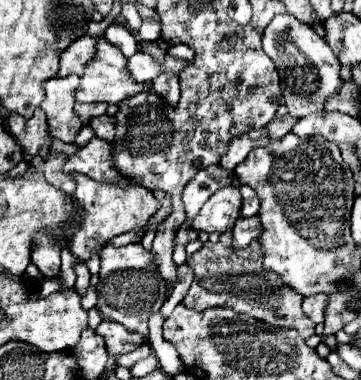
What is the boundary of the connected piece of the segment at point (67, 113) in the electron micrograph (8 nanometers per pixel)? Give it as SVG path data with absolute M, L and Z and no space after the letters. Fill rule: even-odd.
M66 76L66 78L50 78L44 82L46 98L42 102L42 110L48 116L48 126L50 134L62 142L74 144L82 120L74 112L74 102L76 98L72 92L78 88L78 76Z

